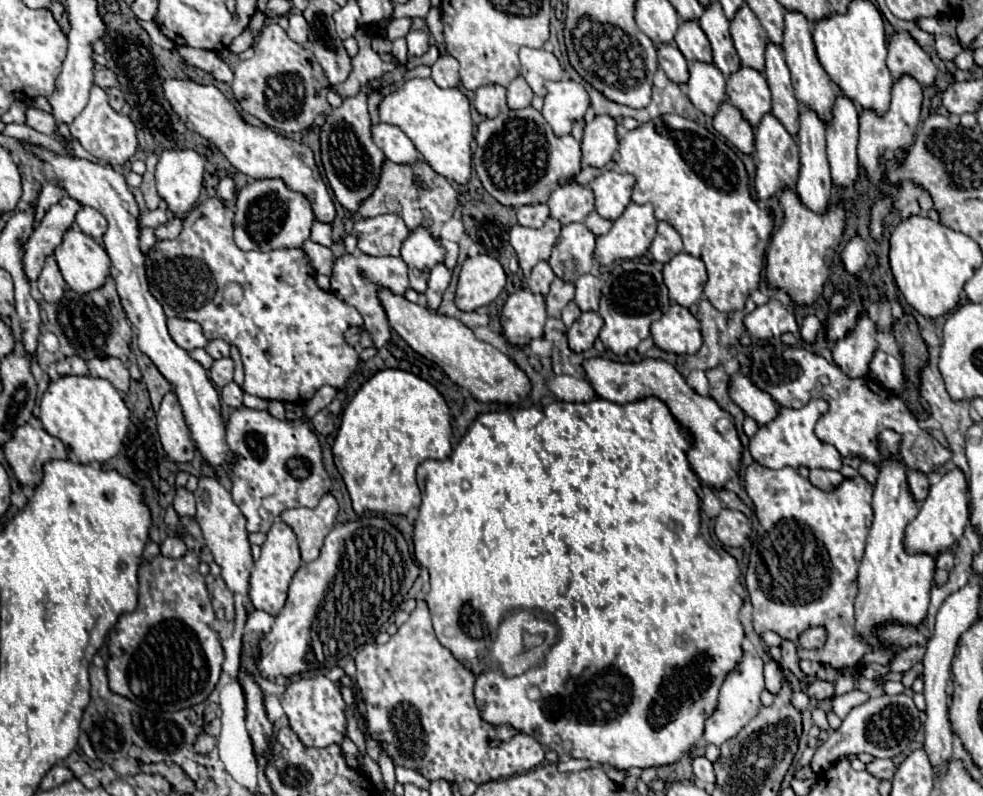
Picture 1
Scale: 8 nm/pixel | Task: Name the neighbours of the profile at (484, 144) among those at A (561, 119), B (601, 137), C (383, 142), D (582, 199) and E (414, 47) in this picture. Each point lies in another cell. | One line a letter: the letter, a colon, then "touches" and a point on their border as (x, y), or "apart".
A: touches (551, 127)
B: touches (580, 153)
C: apart
D: touches (558, 186)
E: apart

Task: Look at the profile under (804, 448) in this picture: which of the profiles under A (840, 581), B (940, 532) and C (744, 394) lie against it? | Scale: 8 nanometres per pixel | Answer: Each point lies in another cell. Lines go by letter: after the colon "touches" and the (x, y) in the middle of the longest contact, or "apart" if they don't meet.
A: touches (775, 468)
B: apart
C: touches (771, 420)

